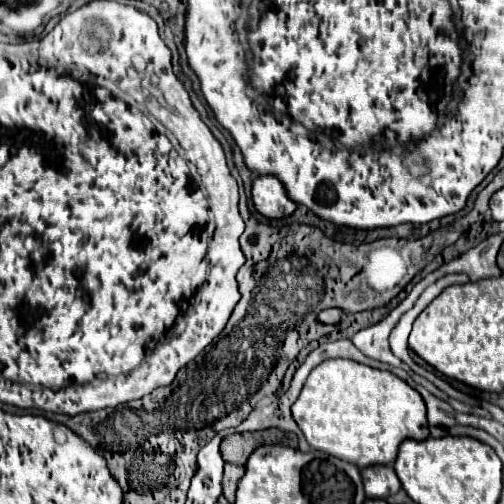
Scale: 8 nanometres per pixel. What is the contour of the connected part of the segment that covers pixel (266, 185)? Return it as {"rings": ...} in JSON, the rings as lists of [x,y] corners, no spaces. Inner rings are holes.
{"rings":[[[255,177],[253,181],[253,205],[267,219],[283,219],[295,211],[295,203],[287,197],[283,185],[271,177]]]}

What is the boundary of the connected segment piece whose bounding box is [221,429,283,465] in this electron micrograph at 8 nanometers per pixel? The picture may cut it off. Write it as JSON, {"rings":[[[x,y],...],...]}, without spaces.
{"rings":[[[269,429],[269,431],[255,431],[255,433],[233,433],[221,443],[221,455],[225,461],[235,463],[235,465],[245,465],[249,455],[259,447],[259,445],[269,445],[269,443],[279,443],[281,441],[281,431],[279,429]]]}

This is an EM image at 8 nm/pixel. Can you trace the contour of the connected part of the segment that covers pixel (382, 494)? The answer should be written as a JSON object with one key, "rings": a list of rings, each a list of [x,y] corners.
{"rings":[[[369,465],[361,469],[361,477],[365,483],[365,493],[371,499],[387,499],[401,487],[397,473],[391,465]]]}

